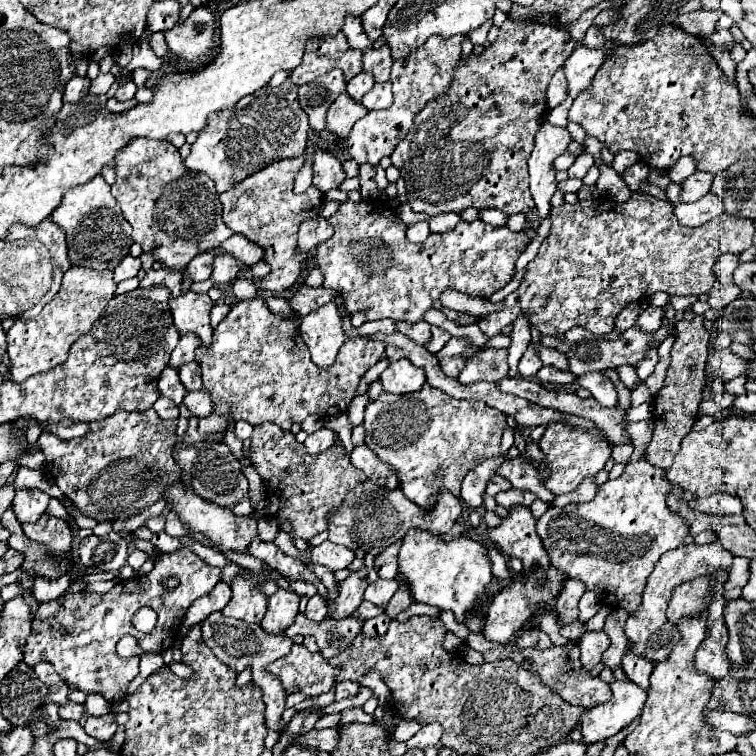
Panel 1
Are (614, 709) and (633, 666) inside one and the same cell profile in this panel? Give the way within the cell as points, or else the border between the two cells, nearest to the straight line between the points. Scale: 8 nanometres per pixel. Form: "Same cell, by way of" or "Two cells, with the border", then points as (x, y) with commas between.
Two cells, with the border (626, 679), (632, 681), (632, 683), (635, 683), (636, 685), (638, 685), (638, 687), (641, 687), (645, 692), (647, 692)

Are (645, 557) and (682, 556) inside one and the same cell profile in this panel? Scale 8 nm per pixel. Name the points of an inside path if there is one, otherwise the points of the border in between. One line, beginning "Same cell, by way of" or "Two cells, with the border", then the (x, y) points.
Two cells, with the border (629, 614), (640, 608), (648, 577), (654, 571), (654, 567), (662, 558), (662, 555), (683, 544)

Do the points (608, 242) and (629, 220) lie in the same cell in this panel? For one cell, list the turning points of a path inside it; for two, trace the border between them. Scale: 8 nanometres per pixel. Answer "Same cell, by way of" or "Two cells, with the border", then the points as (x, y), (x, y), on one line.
Same cell, by way of (625, 232)

